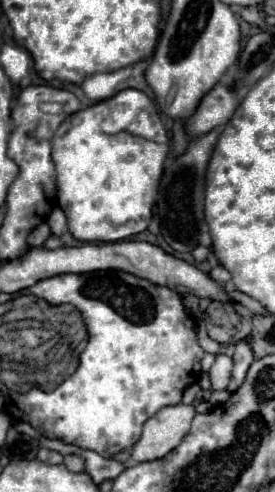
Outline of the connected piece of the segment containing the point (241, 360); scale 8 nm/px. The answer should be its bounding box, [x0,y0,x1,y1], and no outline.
[228,342,254,392]

